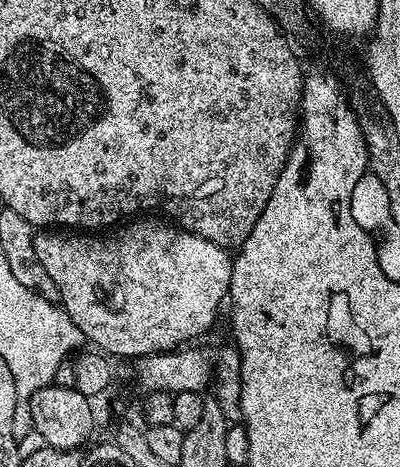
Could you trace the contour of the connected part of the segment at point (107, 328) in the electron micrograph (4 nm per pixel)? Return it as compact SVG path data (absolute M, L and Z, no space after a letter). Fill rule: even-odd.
M139 217L134 221L124 222L106 233L68 233L63 229L43 229L35 236L35 252L41 260L41 265L45 265L49 277L53 277L53 281L57 285L59 303L73 321L73 325L77 325L77 329L81 329L84 340L88 344L94 345L100 352L135 351L134 353L156 355L159 351L173 351L182 348L184 345L198 340L195 339L198 335L205 334L214 325L215 318L219 315L219 306L222 303L224 306L225 300L228 298L231 290L232 252L221 245L213 245L213 241L205 241L205 237L197 237L178 225L172 225L167 221L158 223L155 219L158 218Z

